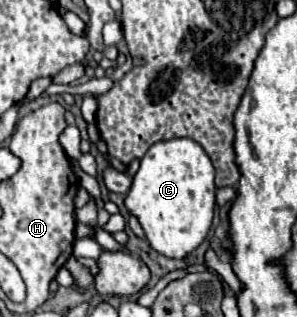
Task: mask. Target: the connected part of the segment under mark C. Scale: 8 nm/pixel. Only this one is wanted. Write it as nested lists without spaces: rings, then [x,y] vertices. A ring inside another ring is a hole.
[[[174,138],[154,144],[144,154],[124,204],[138,218],[148,244],[158,254],[184,258],[202,244],[210,230],[216,204],[214,196],[214,166],[202,146],[190,138]]]

